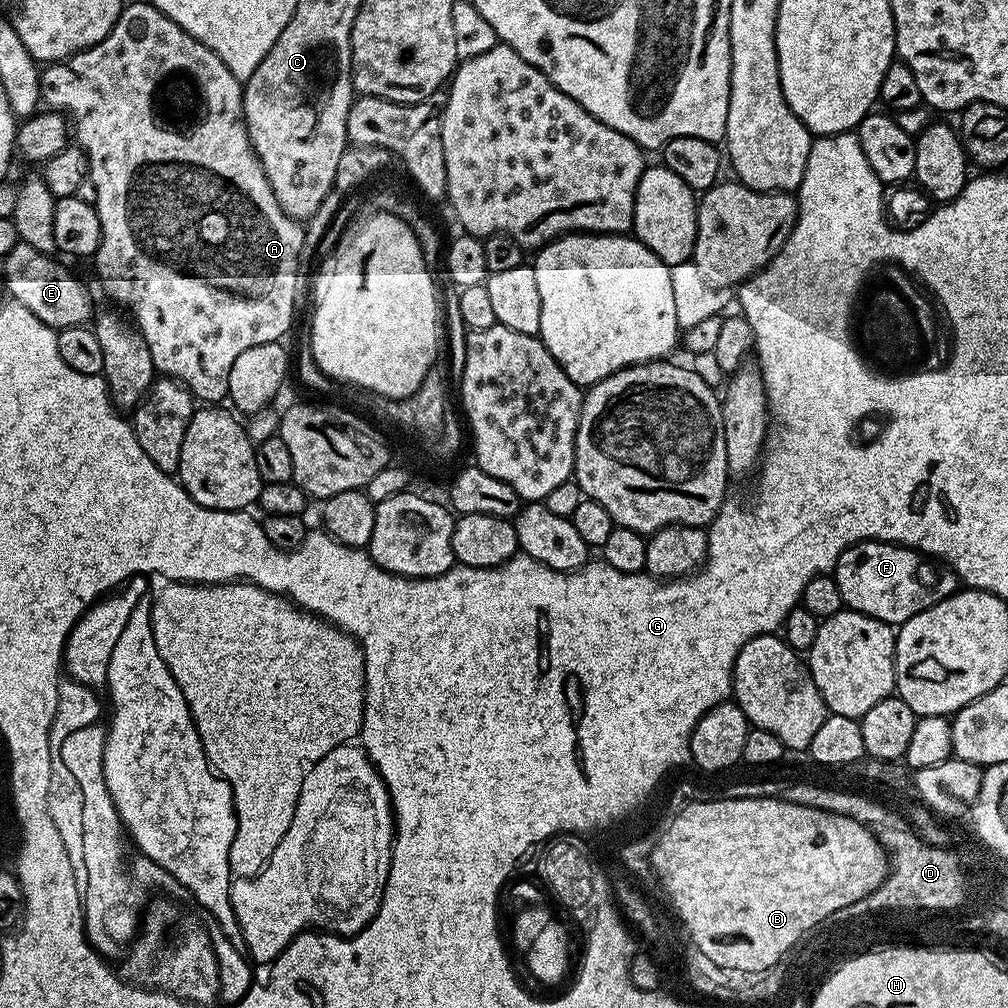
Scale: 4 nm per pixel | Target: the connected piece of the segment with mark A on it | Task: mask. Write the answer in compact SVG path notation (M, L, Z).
M128 2L120 12L118 22L114 22L114 30L110 30L105 40L66 60L49 63L40 73L40 90L43 103L49 109L60 114L68 111L67 119L74 133L75 147L87 153L87 175L97 191L96 213L102 226L94 263L96 276L100 279L105 294L110 299L117 300L125 308L123 311L134 321L135 327L140 329L157 373L183 384L197 401L205 405L212 406L223 401L228 395L230 366L234 366L238 354L250 350L250 346L283 341L283 336L292 328L292 315L298 305L295 296L298 258L305 231L305 225L287 216L278 198L274 198L274 190L262 170L260 158L252 148L244 125L242 82L227 69L226 63L222 62L222 58L214 50L208 49L177 22L171 21L152 2Z

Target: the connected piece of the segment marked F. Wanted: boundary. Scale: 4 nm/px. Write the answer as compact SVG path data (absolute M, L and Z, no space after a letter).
M863 540L851 544L838 558L834 575L845 609L861 612L893 626L905 624L914 618L914 614L922 614L922 610L953 596L958 590L956 573L947 564L914 548L887 544L884 540Z

